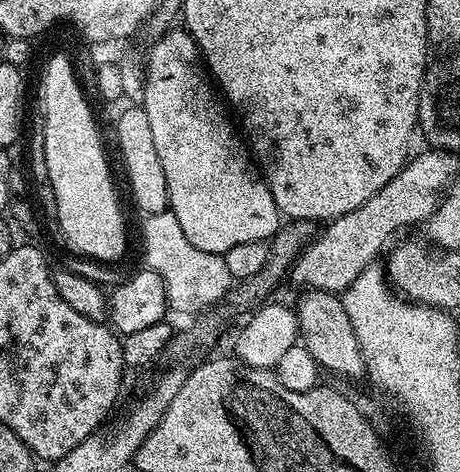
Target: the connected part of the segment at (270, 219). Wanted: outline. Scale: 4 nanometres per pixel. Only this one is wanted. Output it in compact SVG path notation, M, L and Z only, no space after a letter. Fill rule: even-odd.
M176 29L166 30L161 35L162 39L151 48L150 59L145 59L146 87L140 103L148 116L148 125L152 128L156 156L160 156L160 165L164 167L164 180L168 184L170 197L169 213L180 220L180 229L184 231L184 236L188 236L188 244L200 248L200 252L224 255L228 248L236 248L236 244L273 239L280 229L276 200L272 200L272 192L266 186L261 173L252 165L251 155L244 149L243 139L231 115L222 111L219 91L208 77L194 37L185 29Z

